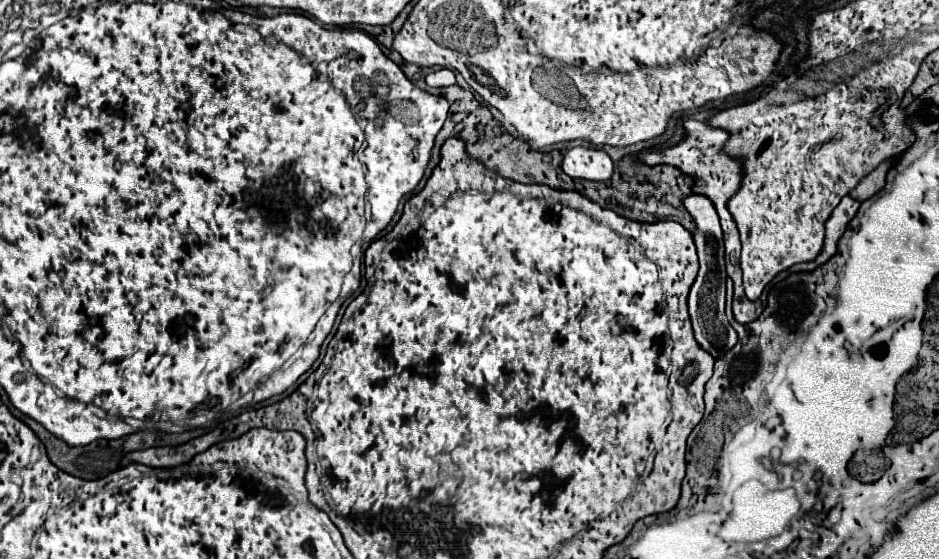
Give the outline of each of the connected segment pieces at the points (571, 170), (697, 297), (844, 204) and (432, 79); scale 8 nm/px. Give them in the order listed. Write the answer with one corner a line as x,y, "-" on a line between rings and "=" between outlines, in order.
576,146
564,154
562,170
570,178
606,182
614,174
614,162
602,150
590,150
590,148
=
690,194
688,198
682,200
682,206
690,214
694,222
694,244
696,252
700,258
700,272
690,288
688,294
688,312
690,312
690,322
694,328
694,338
700,344
702,350
712,354
714,360
722,358
724,352
736,346
738,336
734,328
730,326
726,314
724,314
724,296
726,296
726,262
724,262
724,242
722,242
722,230
720,230
720,220
718,214
714,212
712,202
706,196
700,194
=
844,196
844,198
842,198
842,202
834,208
830,220
826,222
826,242
824,242
822,252
818,254
816,260
812,260
812,262
808,262
808,264
802,264
802,272
816,270
818,266
822,266
824,262
828,262
828,260
836,254
836,244
838,244
840,236
844,234
848,222
856,216
858,206
860,206
858,200
854,200
854,198
850,198
850,196
=
440,68
440,70
434,70
426,76
426,84
434,86
434,88
442,88
442,86
456,84
456,78
454,78
454,72
450,72
448,68

